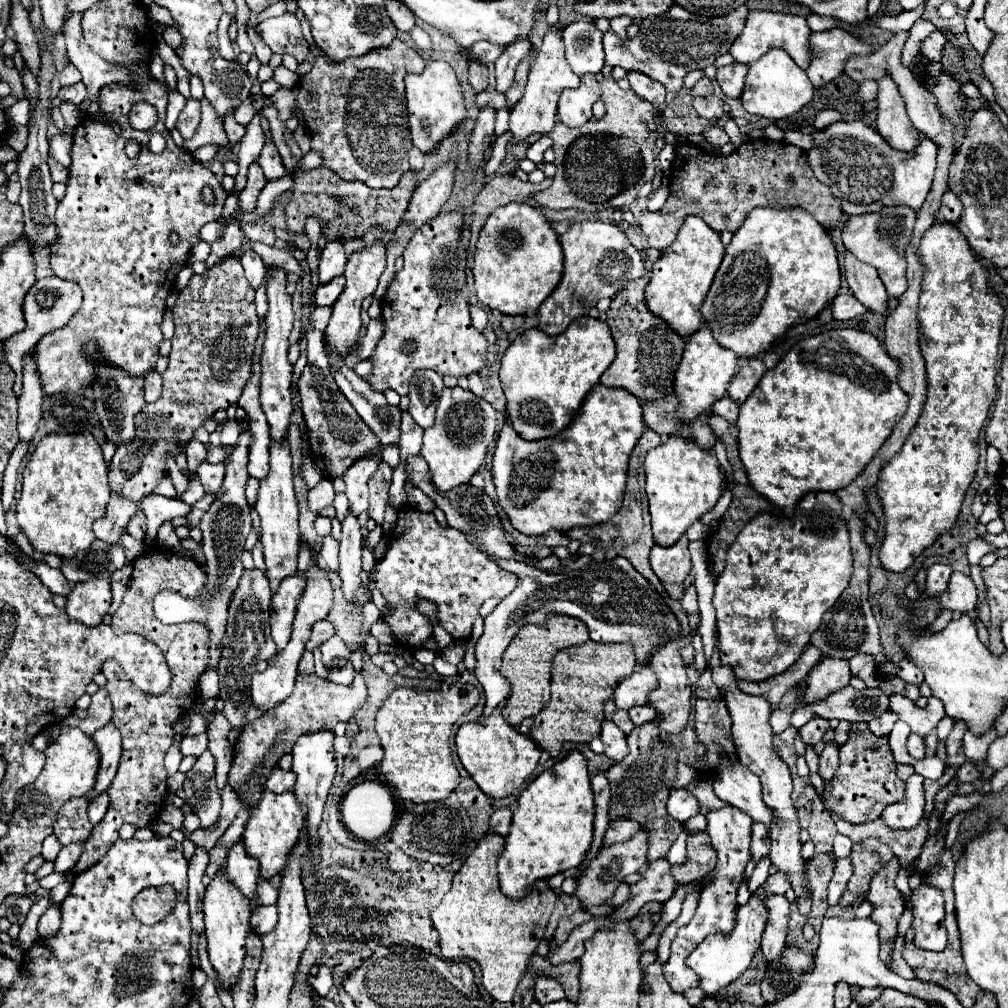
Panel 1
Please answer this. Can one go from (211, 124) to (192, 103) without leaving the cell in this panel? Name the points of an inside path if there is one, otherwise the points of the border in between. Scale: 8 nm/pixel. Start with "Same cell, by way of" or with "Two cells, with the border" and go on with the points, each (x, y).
Two cells, with the border (185, 139), (192, 138), (195, 135), (197, 128), (199, 128), (199, 124), (201, 123), (202, 110), (200, 101)

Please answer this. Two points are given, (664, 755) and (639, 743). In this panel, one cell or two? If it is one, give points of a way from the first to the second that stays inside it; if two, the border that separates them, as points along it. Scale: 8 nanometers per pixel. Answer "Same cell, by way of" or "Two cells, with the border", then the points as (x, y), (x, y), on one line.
Same cell, by way of (650, 755)

